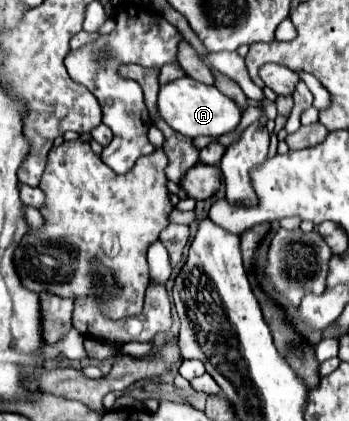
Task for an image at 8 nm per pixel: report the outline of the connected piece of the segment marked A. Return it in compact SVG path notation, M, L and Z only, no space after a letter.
M183 76L179 80L173 80L173 82L167 82L165 86L161 86L159 96L157 96L157 114L175 132L179 132L187 138L197 138L197 136L219 138L221 134L233 132L241 120L241 110L237 108L237 104L231 98L221 94L215 86L197 82L191 76Z

